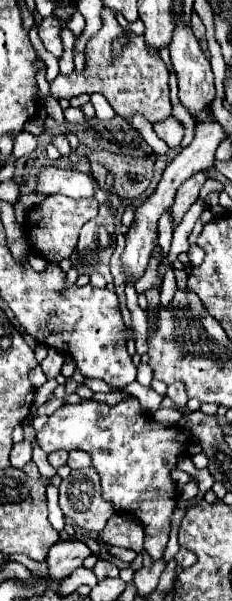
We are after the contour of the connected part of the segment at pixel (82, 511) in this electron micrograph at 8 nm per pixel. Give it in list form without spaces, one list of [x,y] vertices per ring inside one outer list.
[[[93,467],[73,469],[59,487],[59,507],[67,519],[89,533],[103,531],[115,507],[101,497],[101,477]]]

